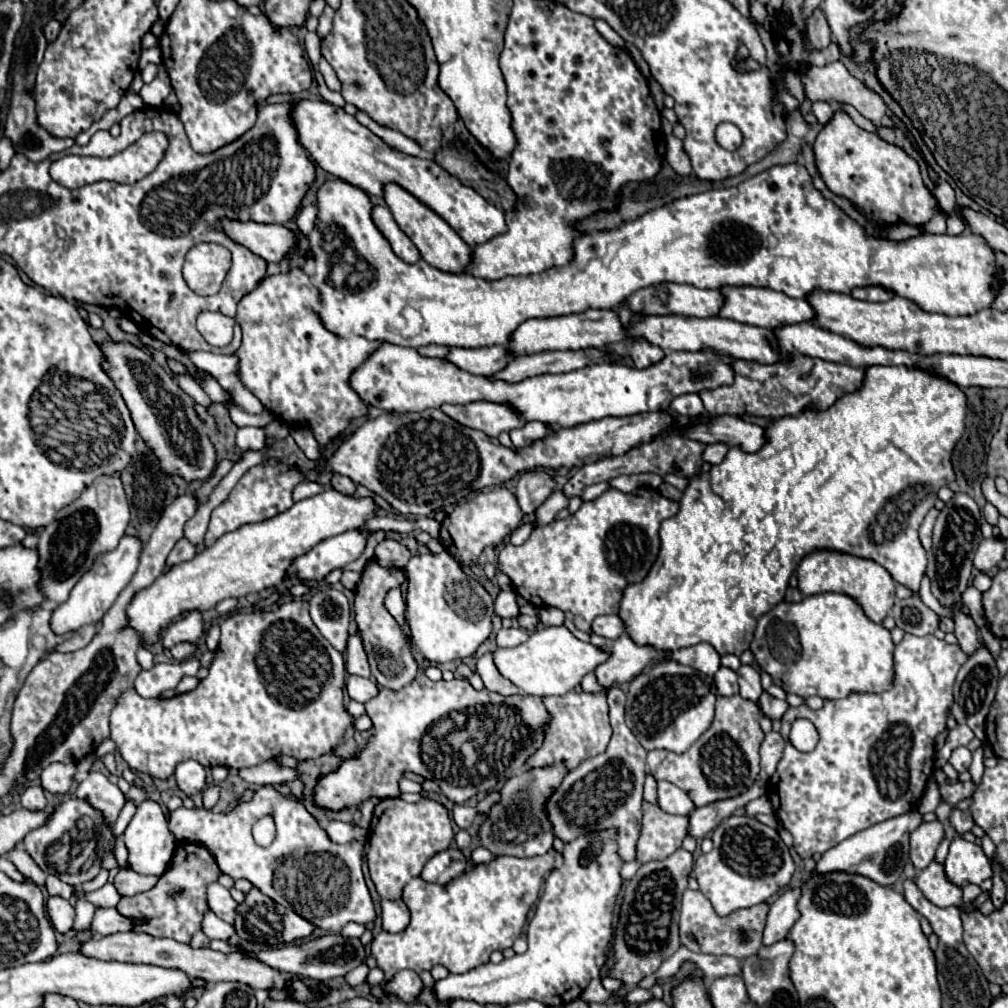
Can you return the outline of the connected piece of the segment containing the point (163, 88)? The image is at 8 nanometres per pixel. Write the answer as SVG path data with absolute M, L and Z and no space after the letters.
M163 67L159 71L159 75L149 85L143 85L143 89L139 91L145 105L155 107L155 109L163 105L163 101L167 99L169 93L171 93L171 83L169 83L169 75L167 75L167 71Z

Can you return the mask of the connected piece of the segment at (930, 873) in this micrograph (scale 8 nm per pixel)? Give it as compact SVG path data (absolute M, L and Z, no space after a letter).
M935 861L915 877L915 883L921 893L937 907L959 907L963 903L961 889L945 877L943 865Z

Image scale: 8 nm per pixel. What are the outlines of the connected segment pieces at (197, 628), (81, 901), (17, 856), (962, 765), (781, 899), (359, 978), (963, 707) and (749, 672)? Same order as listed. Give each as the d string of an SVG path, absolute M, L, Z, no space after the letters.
M193 611L189 617L173 621L167 631L161 633L161 643L165 649L171 649L177 643L183 641L197 641L203 635L203 619L199 611Z
M75 887L75 895L77 895L77 905L75 905L75 911L77 911L75 929L77 929L77 931L87 931L87 929L89 929L89 923L91 923L91 919L93 919L93 913L95 913L95 905L85 899L85 893L81 891L81 887Z
M19 845L19 847L15 847L13 851L9 851L9 859L15 863L15 867L27 877L27 879L31 879L33 883L37 883L39 887L43 887L45 885L45 873L37 867L37 863L33 863L33 859L31 859L31 855Z
M957 747L953 753L951 753L951 759L949 763L955 767L957 773L963 773L969 769L971 765L971 751L967 747Z
M789 889L785 893L781 893L769 909L767 915L767 925L763 931L763 945L773 945L781 939L787 937L789 929L793 927L793 923L799 919L799 911L797 911L797 899L801 897L801 889Z
M361 963L361 967L355 967L345 979L347 979L349 985L355 987L355 985L359 985L359 983L363 983L367 979L367 973L369 973L369 967L365 963Z
M981 645L981 649L977 653L973 653L963 663L961 671L957 673L955 685L953 685L953 707L951 707L951 713L953 713L957 723L969 725L977 733L977 739L981 739L981 741L985 741L985 717L987 717L989 707L993 703L993 697L995 697L995 691L997 691L997 683L999 683L999 671L997 671L995 659Z
M741 665L739 667L739 687L741 687L741 697L745 699L751 699L751 701L759 701L759 695L763 693L763 687L761 687L761 679L759 679L759 671L751 665Z

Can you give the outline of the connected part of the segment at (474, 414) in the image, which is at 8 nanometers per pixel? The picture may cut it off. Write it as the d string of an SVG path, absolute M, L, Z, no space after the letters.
M477 401L467 405L443 405L441 411L453 421L471 429L479 429L489 437L497 437L503 431L511 431L525 425L525 421L511 407L489 401Z

